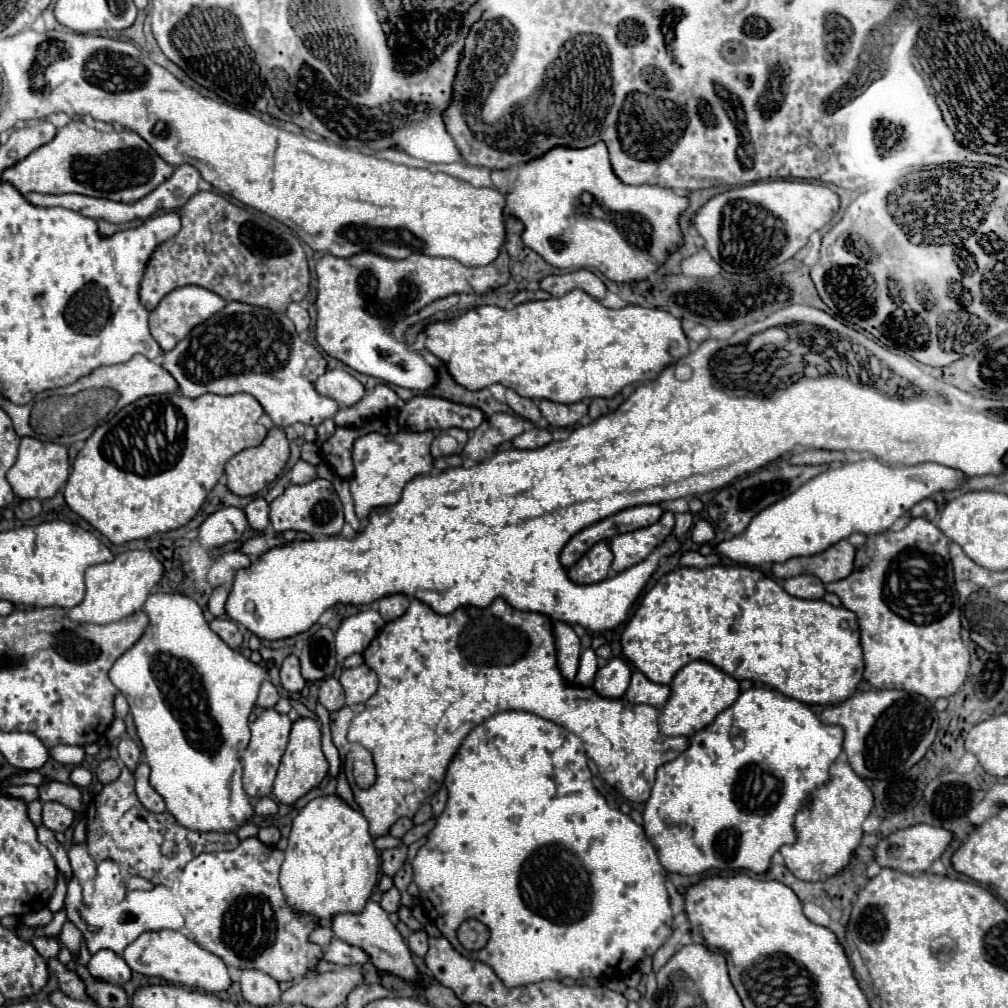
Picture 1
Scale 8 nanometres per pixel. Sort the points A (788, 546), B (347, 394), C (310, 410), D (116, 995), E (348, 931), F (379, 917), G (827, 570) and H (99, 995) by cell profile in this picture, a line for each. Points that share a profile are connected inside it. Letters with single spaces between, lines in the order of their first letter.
A
B
C
D H
E F
G

